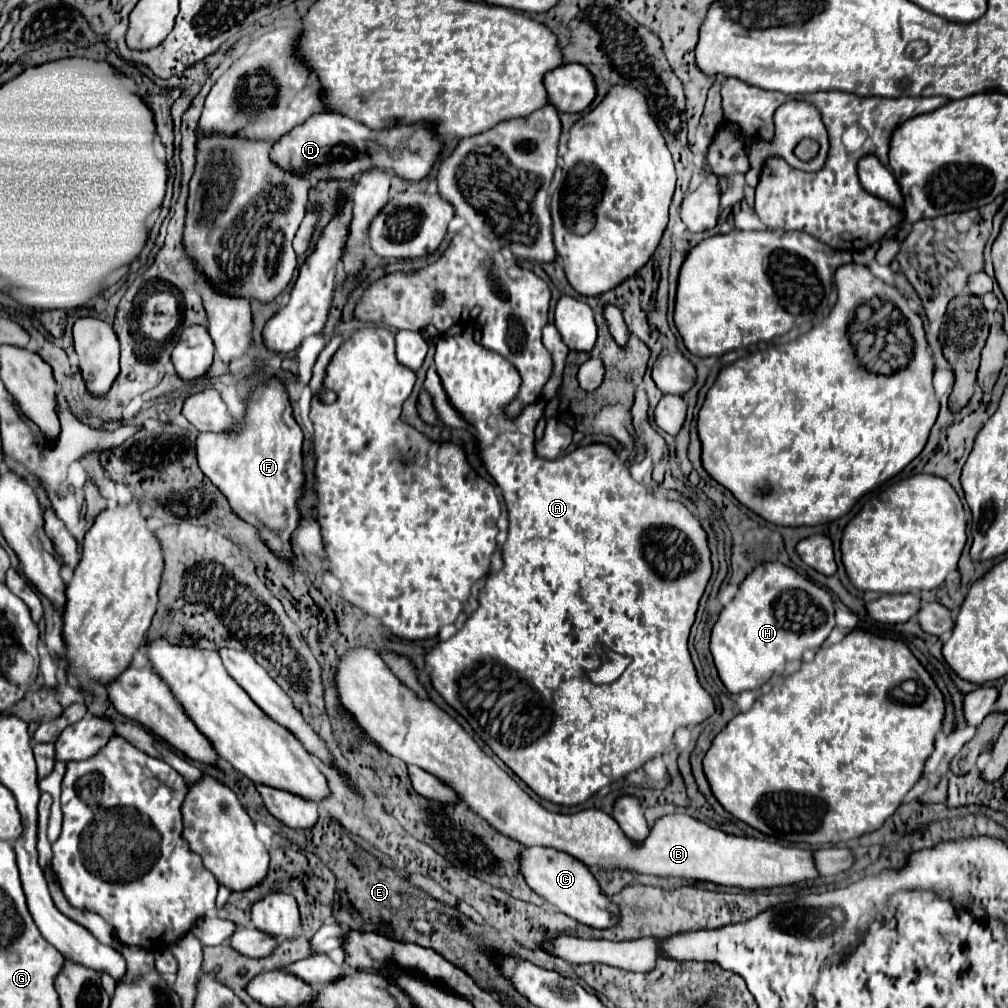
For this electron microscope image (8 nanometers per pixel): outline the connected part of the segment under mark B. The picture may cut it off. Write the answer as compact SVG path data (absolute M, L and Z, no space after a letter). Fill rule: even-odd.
M354 646L340 656L334 672L334 686L342 706L358 718L368 734L372 734L388 754L398 756L406 764L424 768L450 784L476 814L524 846L544 846L568 852L588 868L598 866L602 870L618 868L638 874L682 876L724 886L740 886L746 890L798 884L802 880L818 878L812 850L726 834L686 814L660 818L650 830L646 842L634 848L614 818L602 810L582 810L568 816L548 812L502 768L498 768L454 718L434 702L420 700L410 688L394 678L388 666L370 648Z

